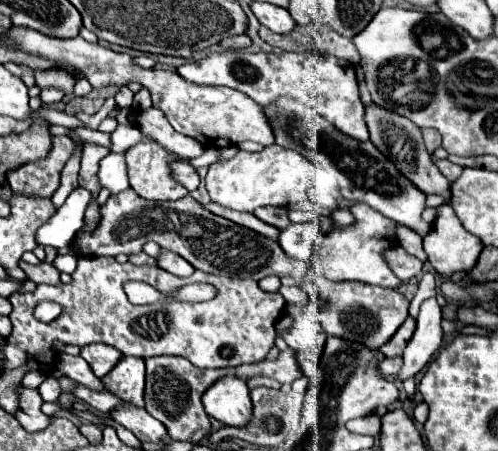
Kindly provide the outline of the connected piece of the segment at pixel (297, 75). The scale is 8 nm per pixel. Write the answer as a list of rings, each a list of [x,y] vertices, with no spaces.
[[[242,49],[212,53],[198,63],[188,63],[178,69],[178,73],[190,81],[200,85],[224,85],[236,91],[246,93],[250,99],[260,105],[274,105],[280,97],[292,97],[306,107],[312,107],[318,115],[322,115],[328,123],[332,123],[340,133],[366,141],[368,129],[364,121],[364,105],[358,95],[358,81],[354,73],[354,65],[336,59],[326,53],[248,53]]]

